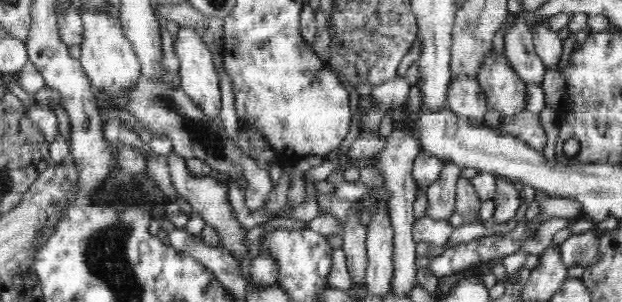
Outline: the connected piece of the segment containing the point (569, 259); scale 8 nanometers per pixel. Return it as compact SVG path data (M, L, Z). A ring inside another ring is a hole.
M596 231L571 235L562 245L560 254L567 269L586 267L599 254L599 236Z

